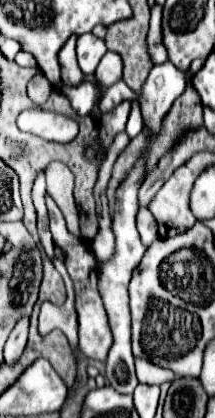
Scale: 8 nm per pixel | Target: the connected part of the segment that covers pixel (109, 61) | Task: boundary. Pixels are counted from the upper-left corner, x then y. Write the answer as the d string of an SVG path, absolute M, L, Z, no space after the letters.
M107 52L103 58L101 58L101 62L99 62L99 66L97 66L97 70L95 70L95 80L101 84L101 86L111 86L111 84L115 84L117 80L121 80L121 76L123 76L123 60L119 60L119 54L117 52Z

